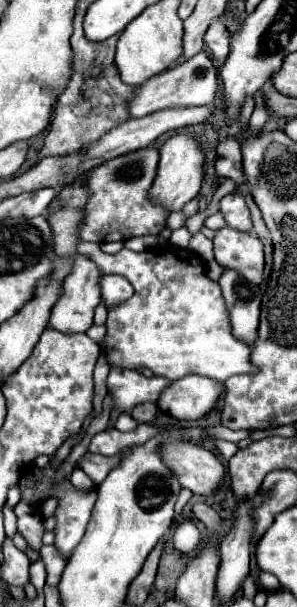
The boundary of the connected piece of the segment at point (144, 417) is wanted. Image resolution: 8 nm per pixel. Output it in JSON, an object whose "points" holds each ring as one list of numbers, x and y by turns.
{"points":[[142,403,142,405,134,407,130,415,132,415,138,423,154,423,156,413,158,413,158,407,156,407,154,403]]}

